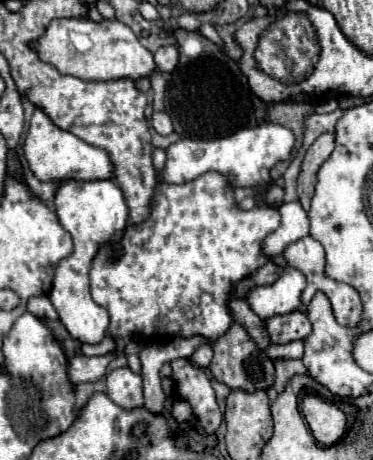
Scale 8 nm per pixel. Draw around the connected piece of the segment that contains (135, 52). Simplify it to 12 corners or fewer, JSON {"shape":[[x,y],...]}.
{"shape":[[52,20],[32,46],[62,74],[136,82],[154,54],[118,20]]}

